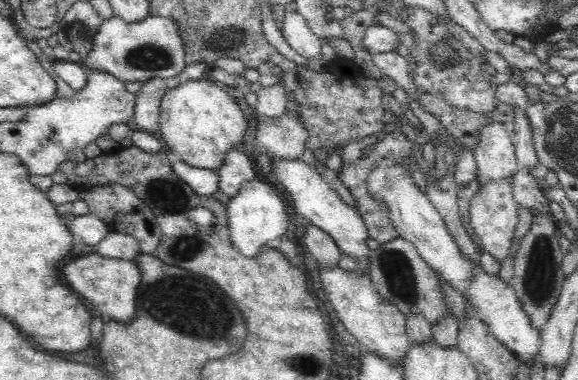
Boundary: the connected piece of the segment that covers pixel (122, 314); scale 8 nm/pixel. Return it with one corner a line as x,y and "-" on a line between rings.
92,251
66,263
66,267
62,267
62,275
70,289
82,295
86,301
90,301
90,305
98,312
103,323
106,321
130,323
134,319
141,271
133,260
112,259

